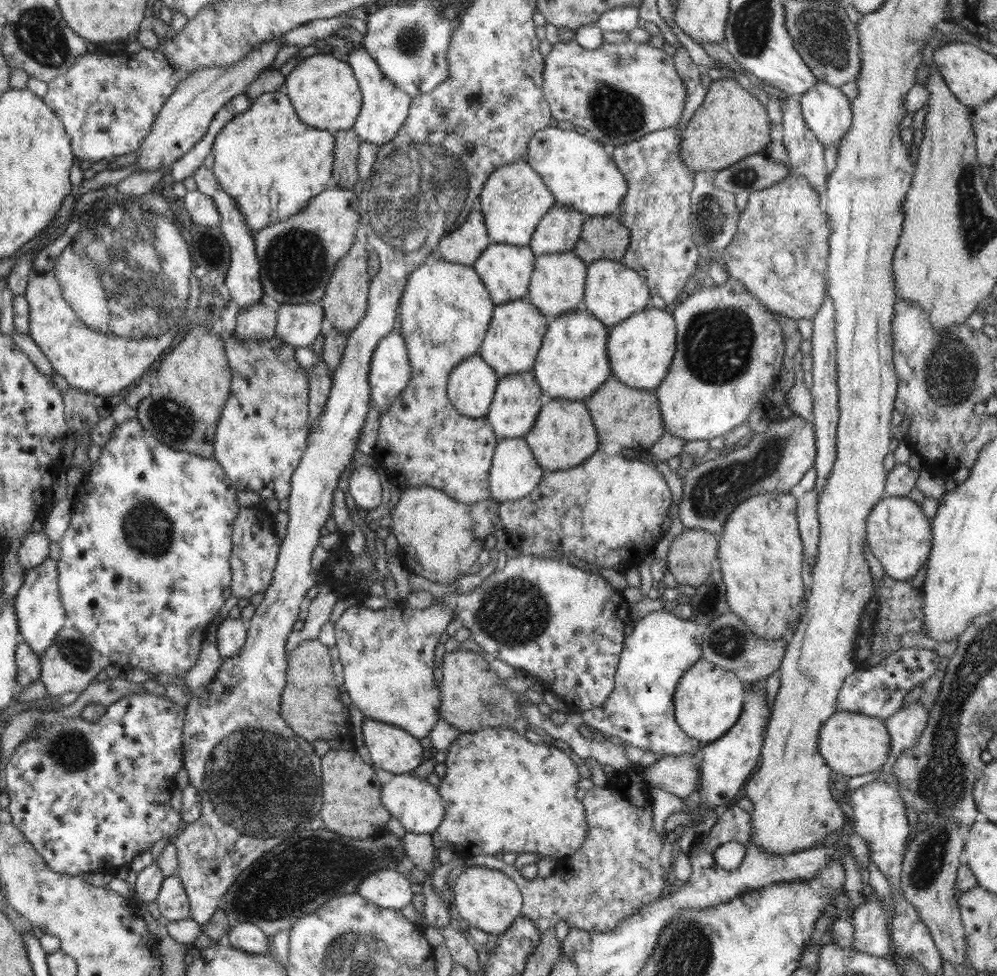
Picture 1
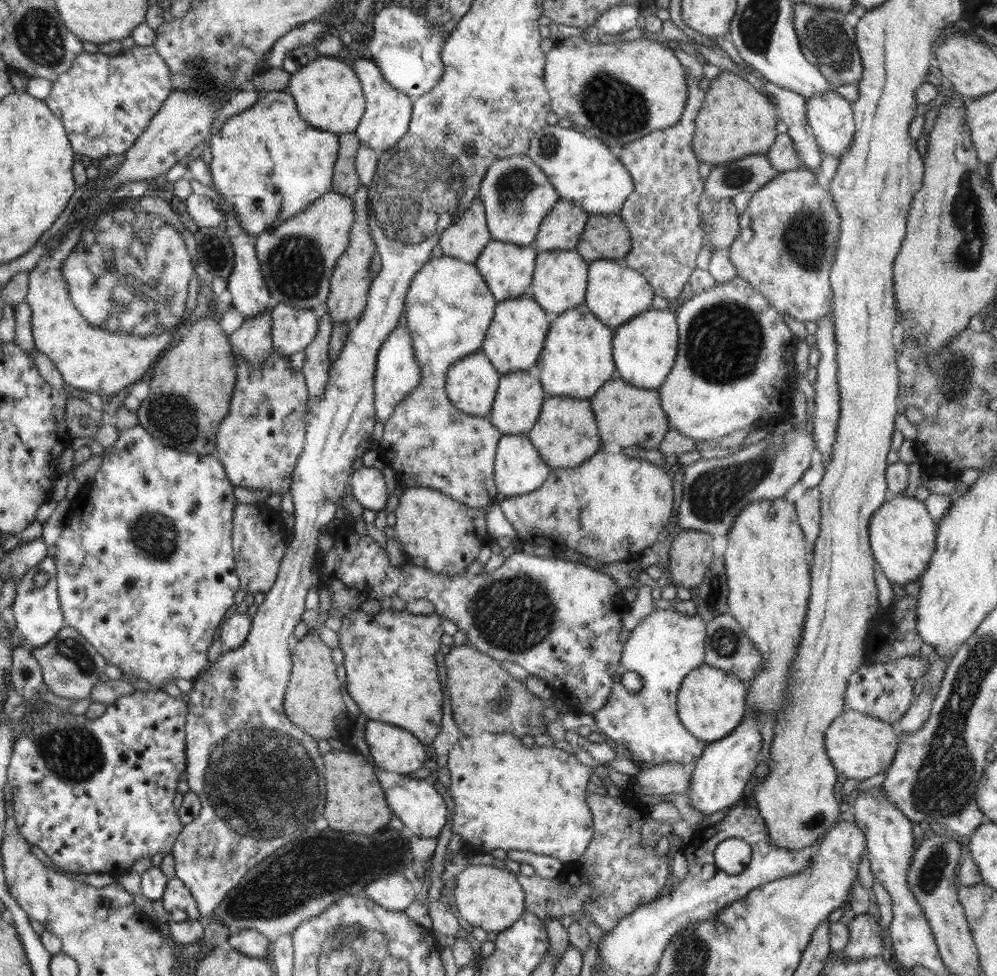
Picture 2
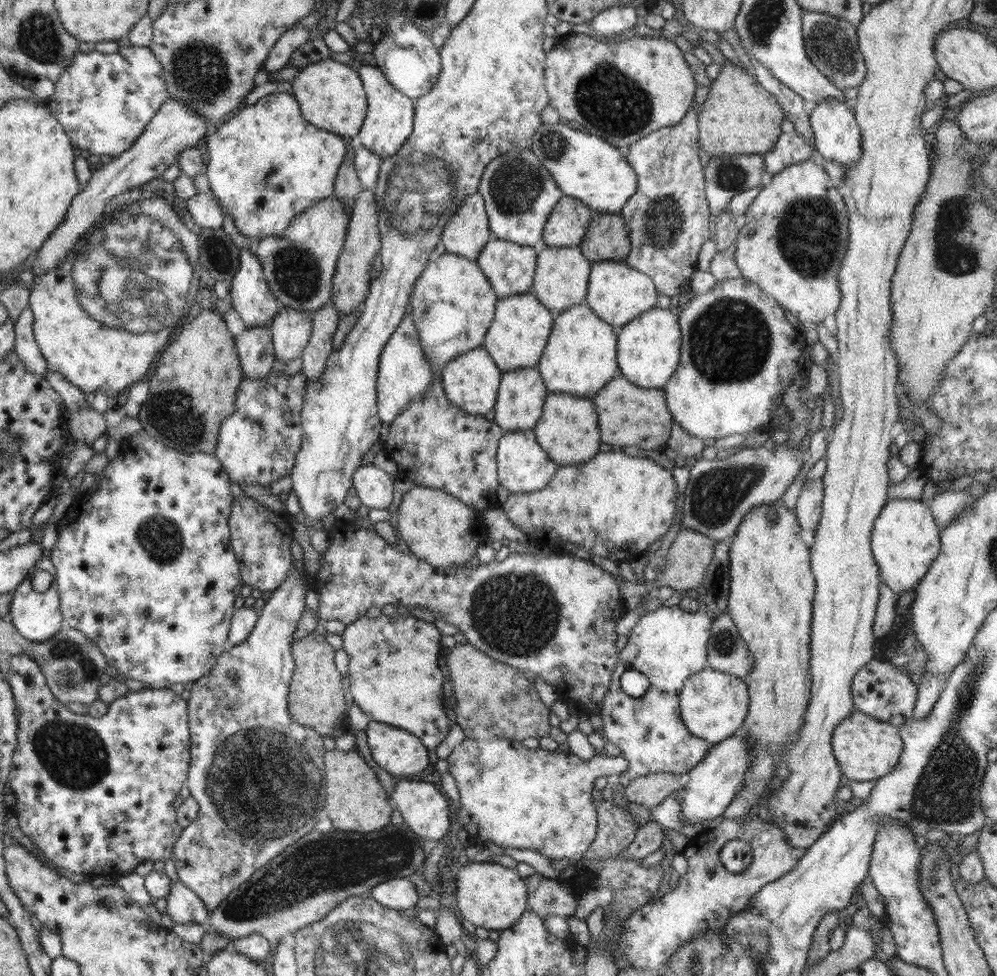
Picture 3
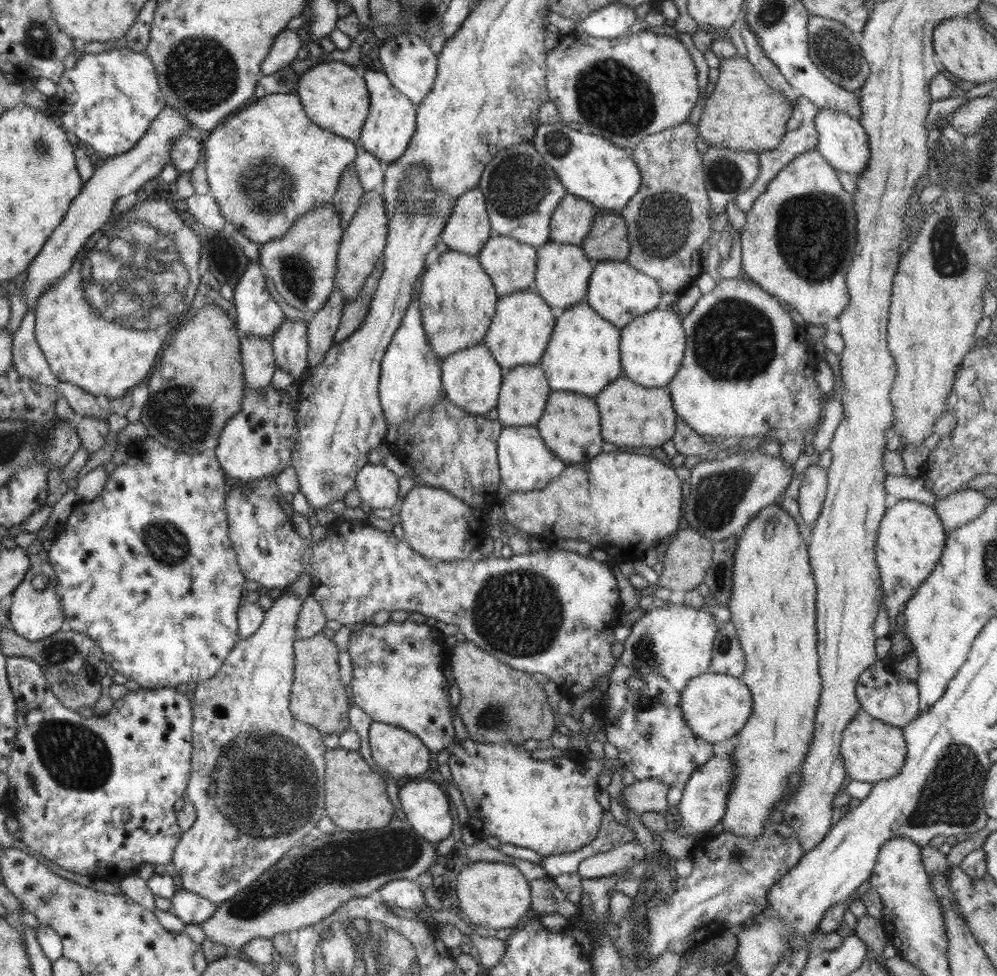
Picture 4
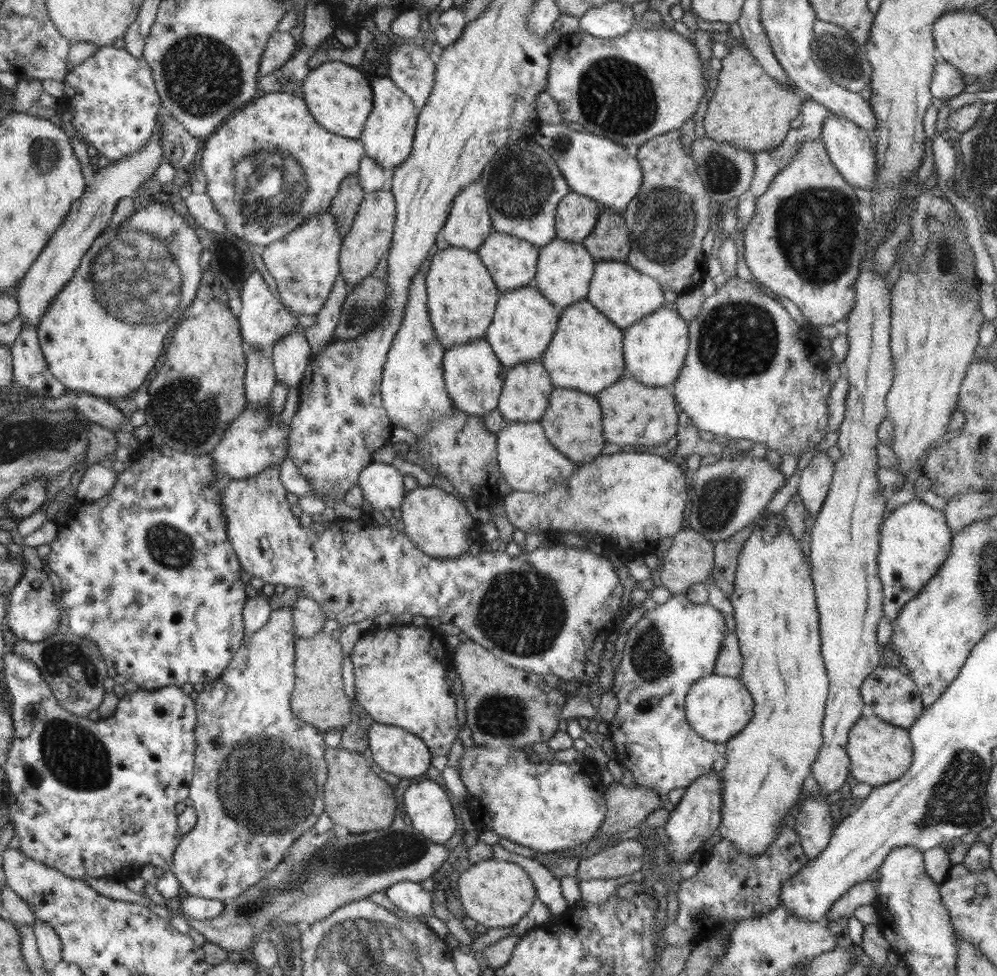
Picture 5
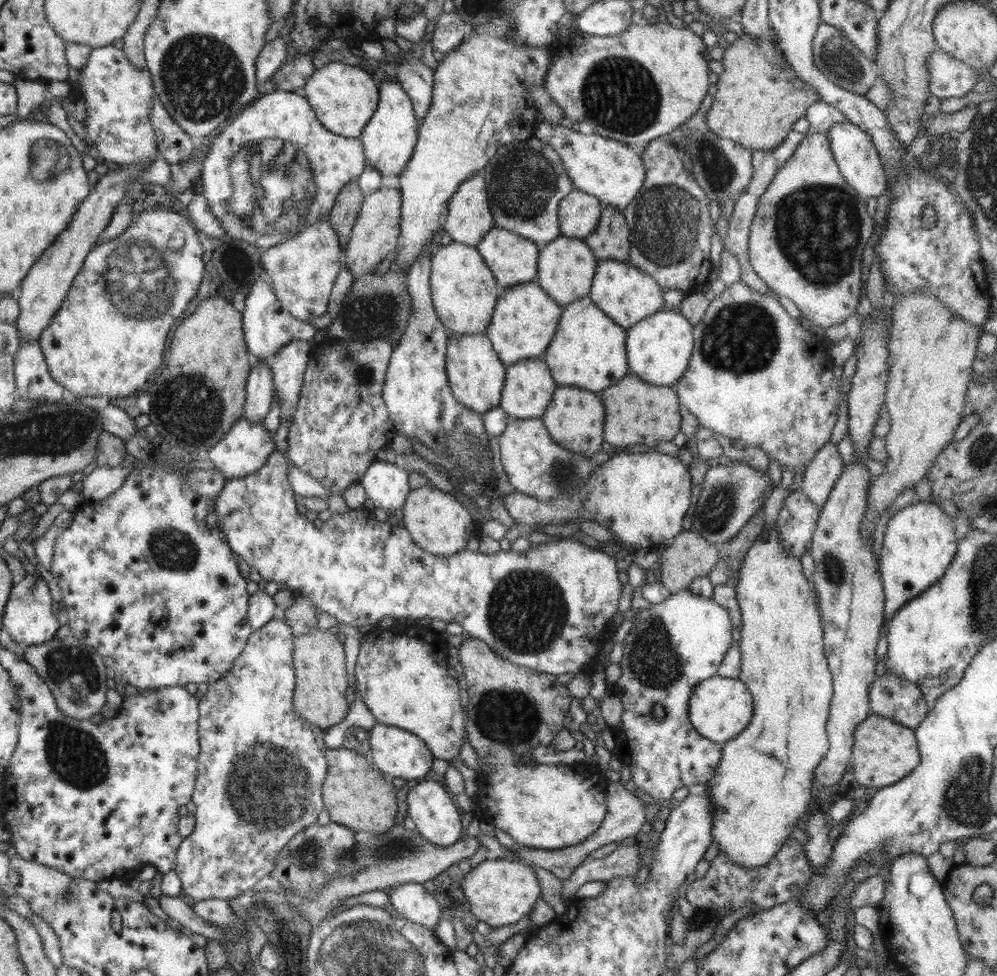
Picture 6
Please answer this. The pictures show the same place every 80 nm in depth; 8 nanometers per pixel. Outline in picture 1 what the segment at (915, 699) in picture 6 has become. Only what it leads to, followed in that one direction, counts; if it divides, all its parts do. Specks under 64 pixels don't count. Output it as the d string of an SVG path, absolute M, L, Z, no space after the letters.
M920 647L896 649L878 664L857 668L849 674L838 694L838 709L840 711L856 712L866 716L873 716L884 720L896 715L904 707L904 698L915 686L921 685L929 676L932 676L940 664L940 657L933 651Z

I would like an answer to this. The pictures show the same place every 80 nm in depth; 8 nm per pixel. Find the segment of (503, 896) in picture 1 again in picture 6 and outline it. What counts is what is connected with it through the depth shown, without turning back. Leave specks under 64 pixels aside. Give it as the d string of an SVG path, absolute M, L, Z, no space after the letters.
M502 858L486 859L474 867L462 880L462 888L468 899L472 914L480 922L490 926L506 926L522 920L533 910L534 903L541 898L539 878L524 862L504 860Z

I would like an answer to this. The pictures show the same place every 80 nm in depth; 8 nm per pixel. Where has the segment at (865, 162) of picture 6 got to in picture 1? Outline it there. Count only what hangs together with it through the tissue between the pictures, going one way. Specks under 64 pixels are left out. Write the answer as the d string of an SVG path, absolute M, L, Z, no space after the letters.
M821 82L800 96L802 117L823 146L839 148L840 139L852 128L851 102L838 87Z

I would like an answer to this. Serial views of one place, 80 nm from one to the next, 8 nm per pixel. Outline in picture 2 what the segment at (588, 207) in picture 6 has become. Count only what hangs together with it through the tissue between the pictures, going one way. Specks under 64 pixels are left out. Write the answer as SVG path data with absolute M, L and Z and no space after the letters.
M558 201L536 233L535 244L539 250L574 249L584 232L589 214L572 202Z

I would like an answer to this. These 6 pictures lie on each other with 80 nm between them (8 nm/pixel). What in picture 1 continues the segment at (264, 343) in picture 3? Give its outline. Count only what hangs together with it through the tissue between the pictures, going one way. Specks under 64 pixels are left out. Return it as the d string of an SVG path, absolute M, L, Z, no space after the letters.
M262 301L238 310L235 335L242 342L263 343L275 335L277 311Z

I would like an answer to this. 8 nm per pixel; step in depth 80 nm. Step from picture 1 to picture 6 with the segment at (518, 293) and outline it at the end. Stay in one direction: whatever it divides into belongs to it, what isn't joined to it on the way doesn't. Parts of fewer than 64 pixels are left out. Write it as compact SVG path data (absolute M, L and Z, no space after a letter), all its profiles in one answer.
M495 226L484 235L484 238L476 247L486 266L492 271L501 290L514 286L516 283L535 281L537 260L540 252L540 248L535 242L521 237L510 230L500 229Z

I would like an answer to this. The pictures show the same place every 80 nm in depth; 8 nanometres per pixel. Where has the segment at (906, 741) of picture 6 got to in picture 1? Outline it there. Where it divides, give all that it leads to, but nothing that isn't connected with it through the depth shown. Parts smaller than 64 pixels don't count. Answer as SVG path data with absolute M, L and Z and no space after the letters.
M838 711L820 727L818 733L819 753L826 764L844 776L860 776L880 769L891 762L889 750L891 738L883 720L849 711Z

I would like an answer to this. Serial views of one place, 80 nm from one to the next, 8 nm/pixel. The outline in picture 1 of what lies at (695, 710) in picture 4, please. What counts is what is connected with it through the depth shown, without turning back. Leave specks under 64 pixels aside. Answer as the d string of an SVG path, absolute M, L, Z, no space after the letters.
M700 657L688 667L676 685L674 694L676 722L690 738L711 743L736 724L744 708L746 693L746 685L735 673Z

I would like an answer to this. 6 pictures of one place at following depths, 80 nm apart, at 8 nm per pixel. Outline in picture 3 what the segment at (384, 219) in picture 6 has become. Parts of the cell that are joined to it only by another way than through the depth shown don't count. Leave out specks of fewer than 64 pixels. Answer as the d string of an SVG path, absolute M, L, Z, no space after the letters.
M365 188L360 194L357 194L354 201L345 244L340 251L332 279L331 301L341 315L360 312L367 292L369 292L372 263L376 255L379 254L381 246L382 241L378 230L378 204L376 204L373 191Z

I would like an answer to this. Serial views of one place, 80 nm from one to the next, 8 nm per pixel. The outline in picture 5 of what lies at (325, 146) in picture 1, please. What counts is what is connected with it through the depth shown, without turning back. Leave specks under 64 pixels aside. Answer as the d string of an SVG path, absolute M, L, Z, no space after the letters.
M272 92L256 97L252 102L248 103L242 111L238 111L228 118L222 126L218 127L210 135L209 141L206 142L206 148L204 148L201 169L207 180L205 193L212 199L214 208L216 212L220 214L227 230L234 236L244 239L250 246L268 246L271 242L279 241L287 237L289 232L291 233L293 229L296 229L303 222L306 222L310 216L324 214L324 212L330 213L329 208L331 207L332 199L338 194L340 183L344 178L357 174L362 156L365 156L365 151L360 140L346 138L339 134L328 132L328 130L320 126L312 115L310 115L304 98L298 98L298 96L289 94L288 92Z

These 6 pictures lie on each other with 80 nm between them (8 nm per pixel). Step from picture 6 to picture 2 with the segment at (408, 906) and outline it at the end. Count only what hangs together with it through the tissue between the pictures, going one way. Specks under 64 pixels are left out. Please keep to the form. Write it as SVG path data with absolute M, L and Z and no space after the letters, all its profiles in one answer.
M390 873L373 880L363 894L389 911L405 911L416 899L417 889L403 874Z

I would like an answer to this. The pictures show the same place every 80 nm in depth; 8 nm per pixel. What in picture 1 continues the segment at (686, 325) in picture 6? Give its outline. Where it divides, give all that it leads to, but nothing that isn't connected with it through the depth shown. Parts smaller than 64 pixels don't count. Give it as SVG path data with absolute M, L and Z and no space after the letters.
M646 306L608 331L607 355L611 374L630 388L654 390L664 380L676 352L674 317L665 309Z

